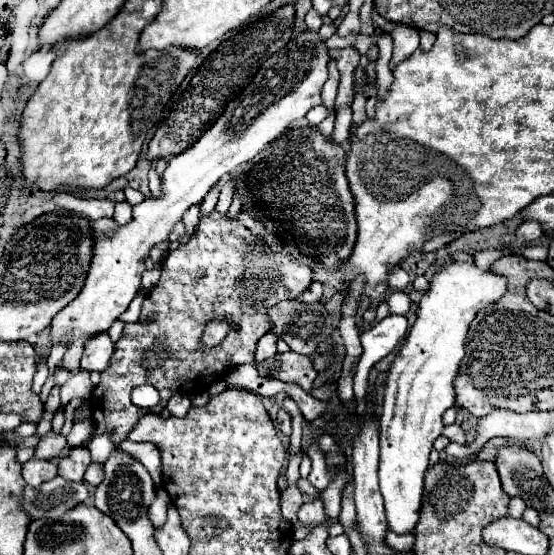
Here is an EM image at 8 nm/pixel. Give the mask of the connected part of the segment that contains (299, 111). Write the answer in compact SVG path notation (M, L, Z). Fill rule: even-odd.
M305 30L291 38L287 46L263 62L253 82L229 102L219 120L189 150L171 158L161 180L161 198L143 200L141 208L135 208L135 218L125 226L119 226L113 218L89 222L95 234L91 272L87 272L87 282L75 302L65 306L51 320L51 344L67 346L61 360L63 368L79 370L83 348L91 336L107 332L127 310L141 288L141 274L145 272L145 260L151 246L167 240L173 224L181 220L183 212L201 202L221 176L235 172L241 164L249 162L269 142L273 142L291 122L303 118L313 106L322 104L319 94L329 76L329 60L331 52L319 38L319 32Z

